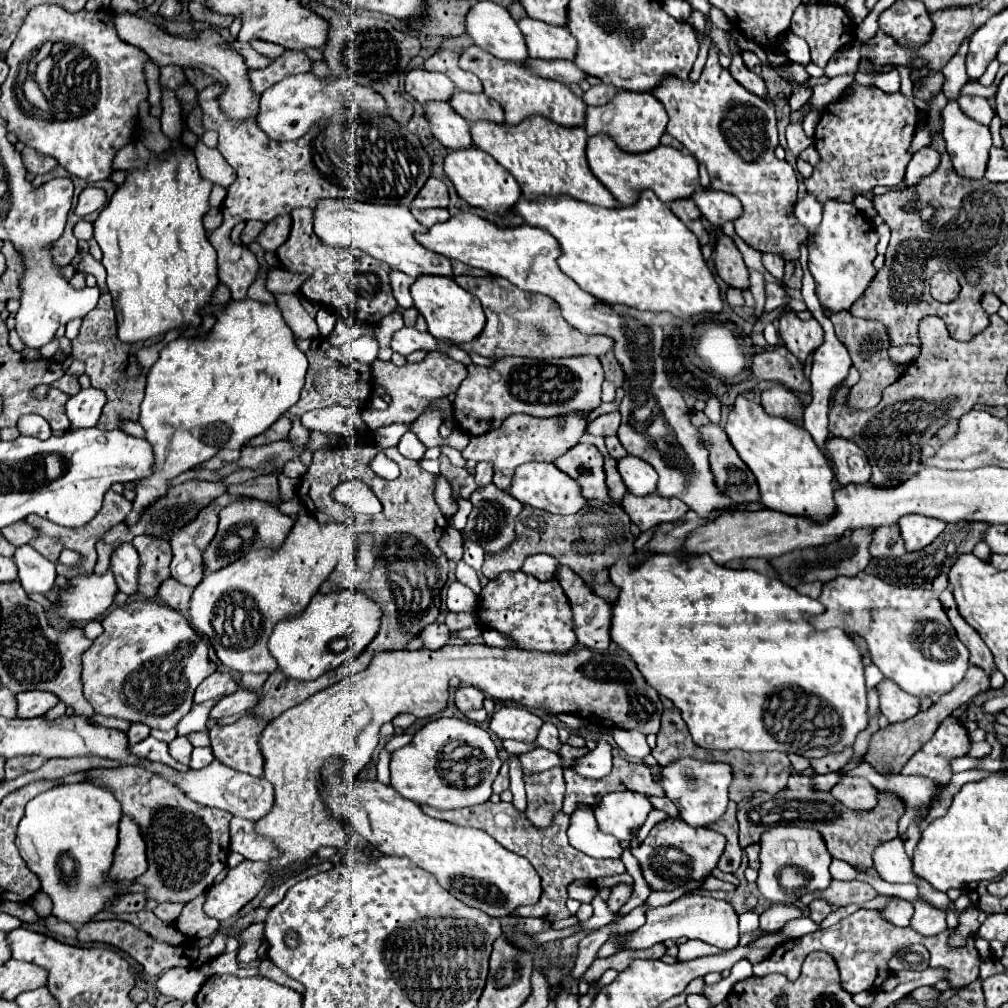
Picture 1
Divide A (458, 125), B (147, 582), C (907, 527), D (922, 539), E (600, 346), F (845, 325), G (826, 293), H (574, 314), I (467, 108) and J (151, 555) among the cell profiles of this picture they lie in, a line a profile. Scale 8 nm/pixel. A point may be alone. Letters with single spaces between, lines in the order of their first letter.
A
B J
C D
E
F
G
H
I

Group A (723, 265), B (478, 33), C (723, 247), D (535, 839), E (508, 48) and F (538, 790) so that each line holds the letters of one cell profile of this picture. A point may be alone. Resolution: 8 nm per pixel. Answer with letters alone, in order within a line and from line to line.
A C
B E
D
F

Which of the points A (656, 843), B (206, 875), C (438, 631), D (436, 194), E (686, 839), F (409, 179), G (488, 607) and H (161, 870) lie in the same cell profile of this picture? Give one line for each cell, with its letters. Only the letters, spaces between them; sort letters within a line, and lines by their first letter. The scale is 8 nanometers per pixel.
A E
B H
C
D
F
G

